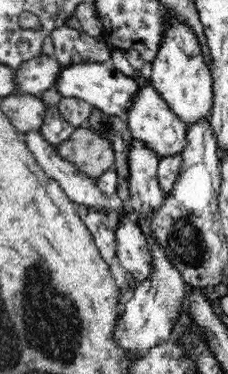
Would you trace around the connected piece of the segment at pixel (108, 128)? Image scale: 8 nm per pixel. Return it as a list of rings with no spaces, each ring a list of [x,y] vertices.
[[[95,107],[92,108],[88,120],[89,128],[111,144],[115,152],[113,169],[119,173],[119,177],[125,177],[130,169],[129,151],[131,151],[131,141],[133,141],[127,121],[121,116],[105,114]]]

